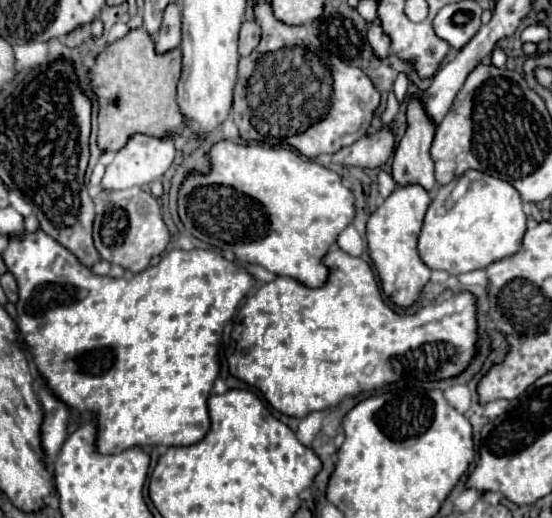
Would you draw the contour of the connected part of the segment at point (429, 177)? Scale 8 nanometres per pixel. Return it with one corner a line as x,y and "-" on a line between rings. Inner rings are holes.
419,95
409,103
407,107
407,133
405,137
399,141
397,149
395,149
395,157
393,157
393,179
399,187
407,187
407,185
421,185
425,191
431,191
435,187
435,177
433,177
433,161
429,155
429,147
435,135
435,125
431,123
431,119
427,117

